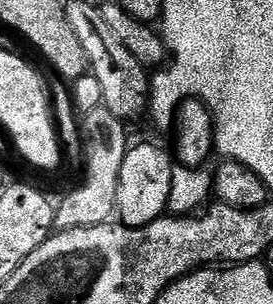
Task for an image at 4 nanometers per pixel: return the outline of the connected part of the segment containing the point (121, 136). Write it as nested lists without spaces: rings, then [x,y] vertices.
[[[105,106],[84,112],[81,135],[85,138],[85,184],[73,191],[55,207],[55,227],[57,231],[70,231],[80,227],[94,227],[108,223],[114,218],[116,193],[119,186],[119,171],[124,155],[129,151],[131,139],[125,132],[126,124],[111,109]]]

